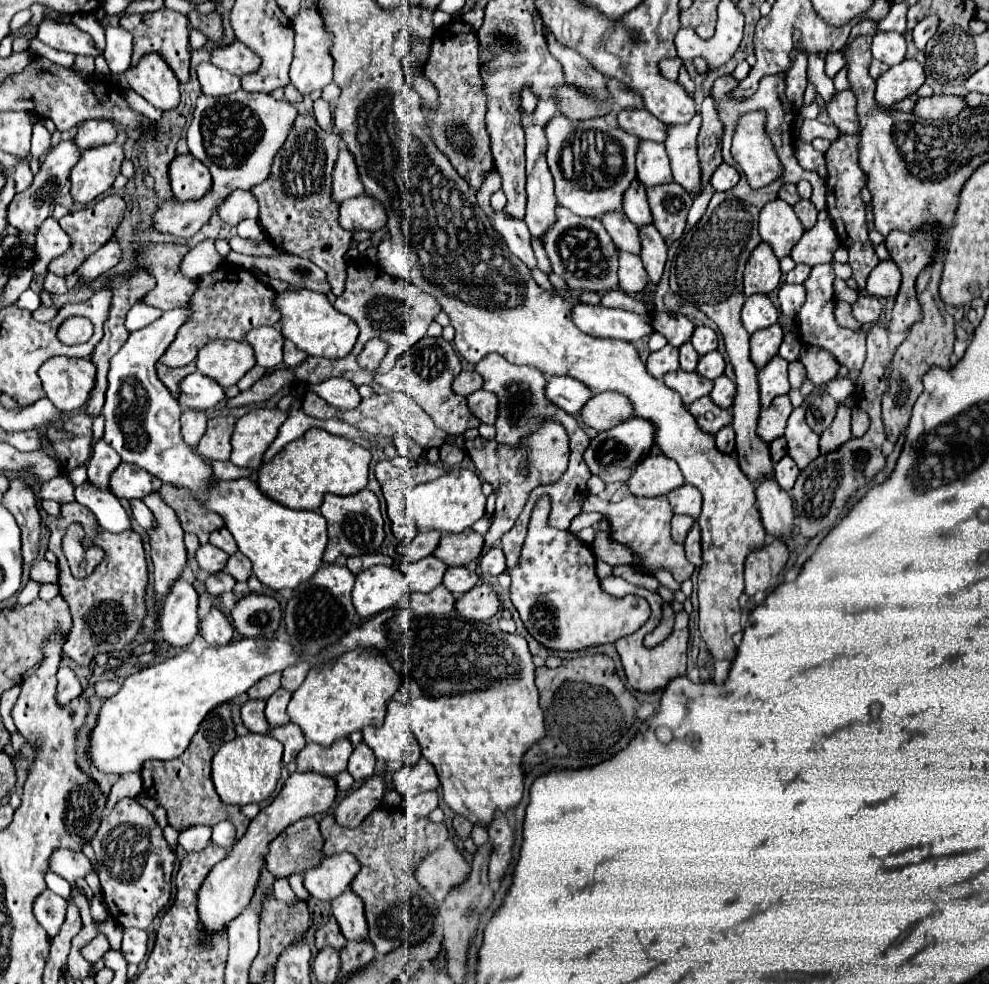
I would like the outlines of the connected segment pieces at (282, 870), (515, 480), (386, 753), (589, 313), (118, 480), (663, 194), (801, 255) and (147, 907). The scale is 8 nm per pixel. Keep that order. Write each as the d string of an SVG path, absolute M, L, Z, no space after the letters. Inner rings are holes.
M313 817L299 819L269 843L267 869L275 877L289 877L315 867L323 859L323 839ZM295 839L295 841L291 841Z
M545 419L545 423L541 423L539 429L523 437L519 447L501 447L499 443L485 441L483 437L465 441L465 447L481 477L489 481L497 493L497 509L493 515L493 525L485 533L487 547L499 545L501 535L513 527L515 519L519 517L519 513L523 511L529 499L531 489L535 489L537 485L549 485L561 479L569 461L569 435L565 427L553 419Z
M389 701L387 717L381 727L365 727L363 741L373 749L377 759L383 761L413 761L421 757L419 743L411 733L405 705L399 701Z
M577 303L571 307L573 323L587 335L613 337L635 341L651 331L651 321L647 315L627 313L623 309L607 309L603 305Z
M119 463L109 479L111 493L123 499L143 499L145 495L157 491L161 485L163 483L157 477L131 463Z
M663 183L647 187L647 201L653 215L653 225L667 243L679 239L687 225L687 211L693 203L693 193L685 191L679 183Z
M819 211L819 217L813 229L805 231L801 241L791 249L791 259L795 263L805 263L811 267L819 263L831 263L833 251L837 249L837 245L839 245L839 239L827 211Z
M121 799L113 811L103 817L91 839L91 847L97 857L101 891L111 917L123 927L149 929L155 915L171 897L171 873L175 863L175 855L171 855L155 817L135 799Z

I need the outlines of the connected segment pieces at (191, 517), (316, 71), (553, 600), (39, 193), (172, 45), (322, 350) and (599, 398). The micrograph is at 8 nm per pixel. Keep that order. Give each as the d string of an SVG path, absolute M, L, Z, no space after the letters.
M163 485L159 489L163 501L177 511L177 517L181 521L181 527L185 533L197 535L199 543L205 545L209 541L209 535L217 529L221 529L225 523L219 515L213 511L205 511L189 491L179 491L175 487Z
M301 9L299 15L291 19L291 25L295 31L295 57L291 63L289 77L299 93L309 95L311 91L323 89L327 83L333 81L333 59L331 59L333 33L329 33L317 9Z
M541 495L533 507L517 565L509 567L511 601L521 615L527 631L545 647L559 651L575 651L617 639L637 631L649 617L649 603L637 595L621 599L611 597L599 585L595 575L595 555L589 545L573 533L551 527L549 521L551 497Z
M61 141L57 147L53 147L47 153L47 157L41 161L41 167L35 173L31 187L25 189L23 193L15 193L13 201L9 203L9 209L7 209L7 225L15 227L19 231L19 235L21 233L35 233L35 229L47 219L49 207L55 201L55 197L61 191L61 187L67 183L69 171L77 163L79 155L81 153L79 153L77 147L73 147L73 141Z
M161 9L161 11L153 11L153 13L143 13L143 15L121 15L119 25L125 27L131 35L133 35L133 61L131 67L135 67L139 63L139 59L143 55L147 55L149 51L157 51L165 57L165 61L169 63L169 67L175 71L177 79L181 83L185 83L189 79L189 23L187 17L171 11L171 9Z
M301 289L297 293L283 291L277 293L277 309L281 311L281 333L291 339L299 351L309 353L311 357L325 359L343 359L351 353L357 343L359 327L355 321L333 309L329 299L323 293L315 293L311 289Z
M609 391L593 395L579 411L581 423L595 431L607 431L629 417L633 417L633 411L629 411L629 399Z

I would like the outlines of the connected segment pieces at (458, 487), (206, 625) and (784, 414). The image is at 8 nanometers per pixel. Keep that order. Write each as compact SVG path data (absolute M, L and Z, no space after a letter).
M453 469L443 477L421 483L411 491L409 503L413 507L413 519L421 531L437 529L445 533L461 533L469 529L477 519L485 515L485 493L481 491L481 479L469 469Z
M213 607L209 611L209 615L201 621L201 633L211 647L219 647L219 645L227 645L231 641L235 629L229 623L229 619L217 607Z
M779 395L773 399L771 407L763 409L759 415L759 427L757 433L765 443L771 443L773 439L781 437L785 431L785 423L793 411L793 405L789 401L789 395Z

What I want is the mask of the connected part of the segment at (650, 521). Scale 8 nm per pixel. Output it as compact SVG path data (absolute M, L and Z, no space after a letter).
M589 494L589 496L585 497L585 501L583 501L581 511L583 513L595 511L605 513L605 517L611 523L611 537L613 537L613 541L619 541L619 543L627 545L629 549L633 549L643 559L645 569L649 573L653 573L659 567L665 567L665 569L669 569L673 573L673 577L675 577L677 583L681 583L681 581L685 581L685 579L691 577L693 565L685 559L683 545L677 545L671 539L669 521L673 517L673 511L671 511L671 505L667 503L665 497L647 499L647 497L633 497L633 495L629 495L623 501L612 503Z

